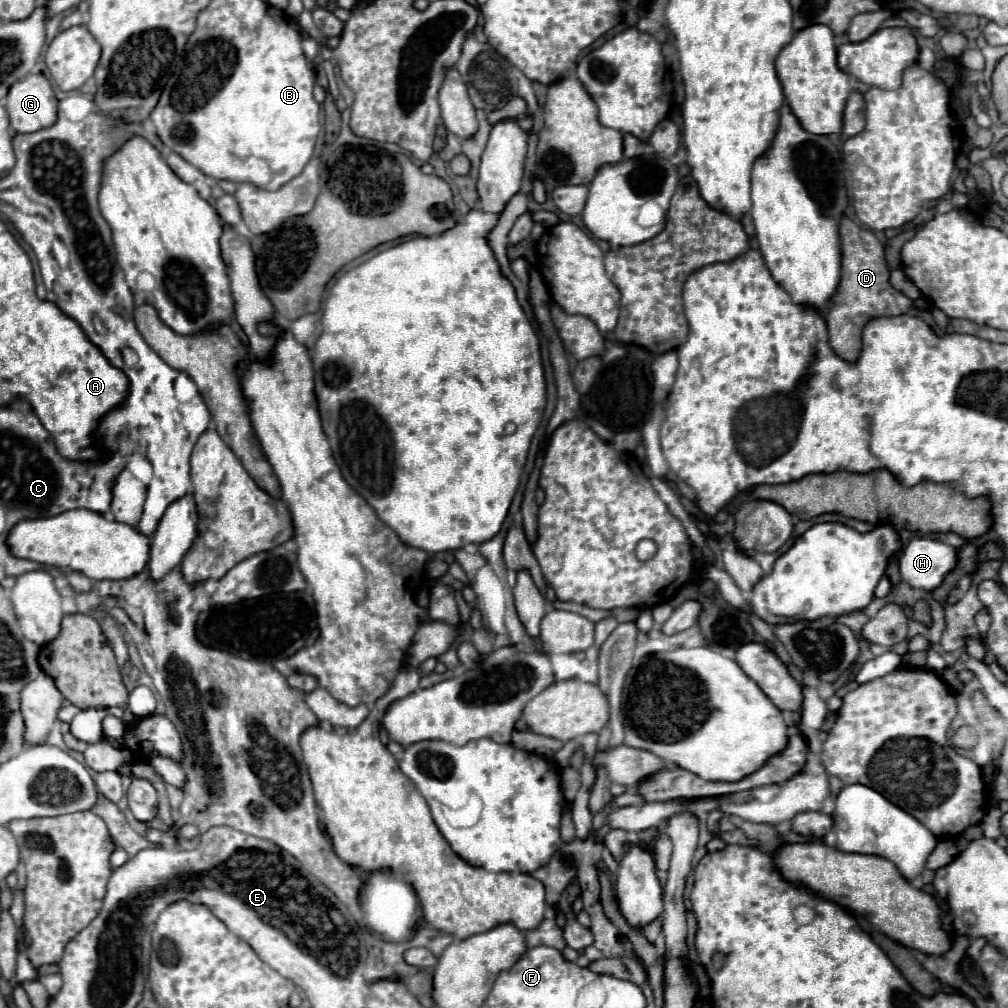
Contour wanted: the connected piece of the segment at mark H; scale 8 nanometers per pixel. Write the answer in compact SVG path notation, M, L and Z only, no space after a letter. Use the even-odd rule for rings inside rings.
M912 537L898 555L900 577L914 589L936 589L956 567L956 549L928 537Z

